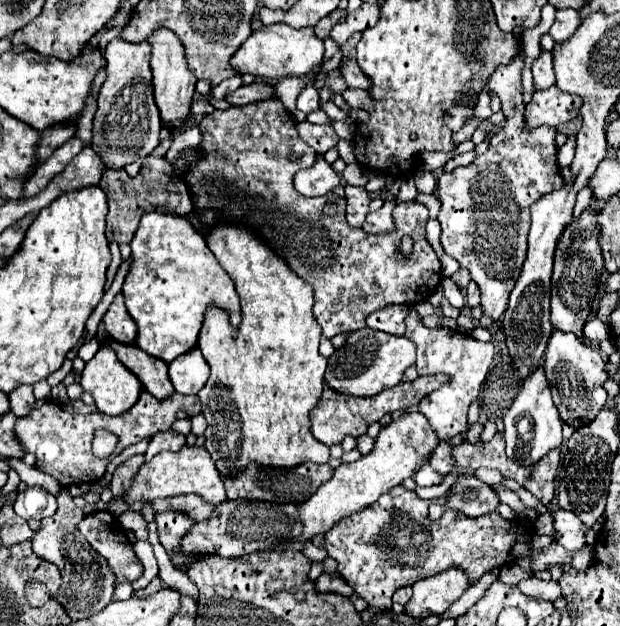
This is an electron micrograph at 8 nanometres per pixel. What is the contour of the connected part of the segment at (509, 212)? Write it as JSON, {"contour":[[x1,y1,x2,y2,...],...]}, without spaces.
{"contour":[[512,29,512,35,520,41,516,57,508,65,498,65,492,73,488,87,500,97,502,113,506,117,504,127,490,137,490,147,484,155,476,157,466,167,456,167,452,173,444,173,438,179,438,199,442,201,442,209,438,213,438,221,442,225,442,247,444,251,454,257,460,267,468,269,472,281,480,287,482,293,482,313,498,321,508,305,508,295,514,289,516,277,520,275,522,263,526,259,526,237,530,229,530,205,538,201,544,193,558,189,564,179,560,175,560,167,556,161,556,131,552,127,536,127,524,131,524,101,522,101,522,69,524,69,524,47,522,37,524,29]]}

